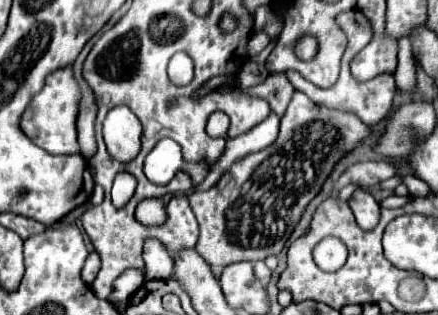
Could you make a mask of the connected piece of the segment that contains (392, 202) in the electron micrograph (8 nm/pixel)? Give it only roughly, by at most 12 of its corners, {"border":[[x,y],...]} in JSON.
{"border":[[390,195],[380,201],[380,207],[394,209],[402,207],[412,197]]}

